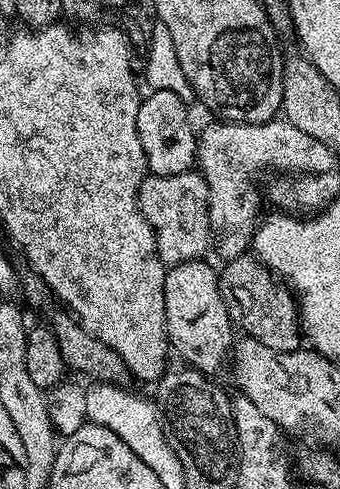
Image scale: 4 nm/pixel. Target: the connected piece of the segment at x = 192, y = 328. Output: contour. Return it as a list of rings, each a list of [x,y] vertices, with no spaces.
[[[183,259],[180,265],[172,269],[170,266],[163,274],[163,294],[168,338],[183,348],[194,368],[211,375],[232,348],[233,322],[221,288],[220,274],[216,270],[214,273],[205,262],[203,259]]]

